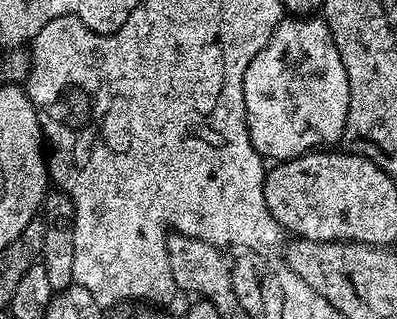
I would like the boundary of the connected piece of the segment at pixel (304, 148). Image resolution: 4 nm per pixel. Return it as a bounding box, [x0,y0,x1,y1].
[244,17,350,161]

